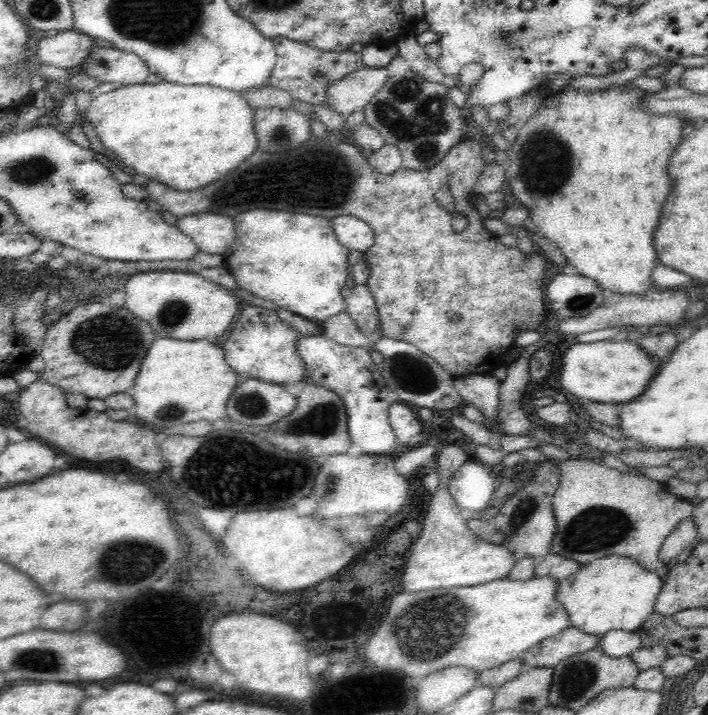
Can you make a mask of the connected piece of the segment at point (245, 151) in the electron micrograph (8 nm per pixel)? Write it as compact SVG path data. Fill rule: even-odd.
M162 81L156 84L122 85L102 93L92 99L81 120L88 120L92 124L106 151L114 153L137 174L144 174L150 181L160 182L175 190L190 191L222 178L240 166L240 162L244 162L252 152L256 152L254 111L240 92L210 85Z

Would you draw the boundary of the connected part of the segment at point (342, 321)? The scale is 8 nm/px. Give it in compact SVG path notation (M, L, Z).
M345 310L338 312L336 316L332 316L328 320L324 320L320 325L324 334L338 344L354 348L367 347L369 344L364 333L358 330L358 326Z

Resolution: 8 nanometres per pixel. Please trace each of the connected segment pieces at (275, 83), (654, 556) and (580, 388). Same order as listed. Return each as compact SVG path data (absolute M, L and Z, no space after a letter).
M282 36L272 38L276 47L276 64L270 72L268 82L274 88L288 91L293 98L314 106L326 106L326 88L347 74L365 67L362 53L354 51L323 51L312 48L309 43L290 40Z
M566 459L558 462L560 480L552 497L552 512L556 519L556 532L549 552L579 562L581 566L610 554L635 558L646 570L658 566L659 550L666 536L678 526L680 520L691 516L692 503L670 494L665 483L648 477L631 475L608 467L603 461Z
M626 337L624 342L608 342L608 339L602 340L602 342L592 342L592 344L584 344L578 342L574 346L570 346L566 352L562 354L562 364L559 363L558 374L556 374L556 382L560 382L562 387L561 392L570 393L581 398L585 401L594 401L602 403L627 403L632 399L637 399L644 389L648 386L648 383L653 379L653 376L657 373L661 364L660 359L656 359L654 356L650 356L637 341L628 342Z

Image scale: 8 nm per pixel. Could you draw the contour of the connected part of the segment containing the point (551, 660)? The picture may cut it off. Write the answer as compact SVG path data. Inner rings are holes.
M568 626L554 637L538 642L539 644L523 653L521 659L526 668L555 667L574 654L598 647L600 639L600 635L582 633L582 630Z

